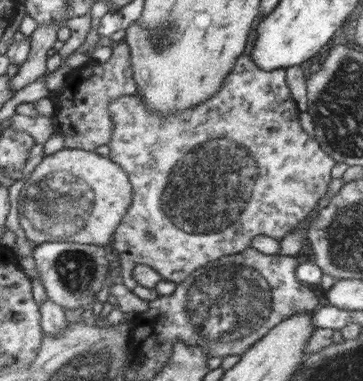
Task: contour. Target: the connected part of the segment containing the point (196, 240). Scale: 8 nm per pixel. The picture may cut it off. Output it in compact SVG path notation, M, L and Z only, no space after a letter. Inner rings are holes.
M241 56L209 101L193 109L176 114L150 112L135 94L116 97L109 103L108 112L115 127L107 143L108 156L125 169L125 174L129 173L128 181L133 181L135 197L129 217L121 221L121 229L117 229L112 245L119 261L122 284L130 293L145 299L145 287L131 277L135 265L147 265L161 280L178 284L197 268L244 251L257 236L265 235L277 241L289 237L297 230L297 225L325 201L329 185L333 185L337 161L313 136L301 131L297 121L299 111L283 77L283 69L262 70L249 56ZM177 155L183 155L183 159L175 163Z

